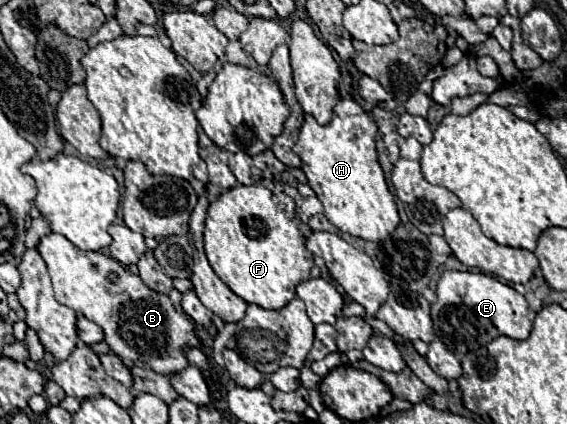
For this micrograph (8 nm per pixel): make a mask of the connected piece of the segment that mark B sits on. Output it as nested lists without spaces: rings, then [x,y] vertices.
[[[59,233],[43,235],[37,243],[37,251],[49,269],[55,299],[97,323],[105,331],[105,343],[109,343],[121,359],[129,357],[135,365],[151,367],[163,375],[187,367],[185,347],[197,347],[199,339],[195,337],[191,321],[183,311],[171,305],[167,295],[151,291],[119,261],[99,251],[81,251]]]

